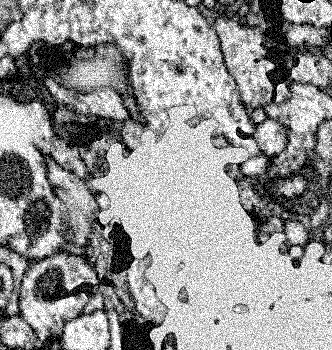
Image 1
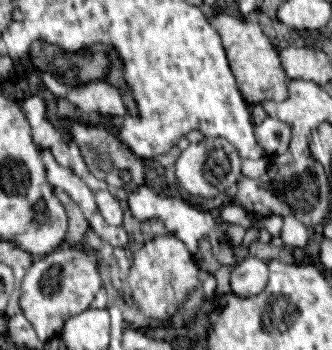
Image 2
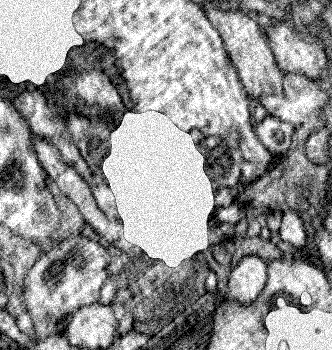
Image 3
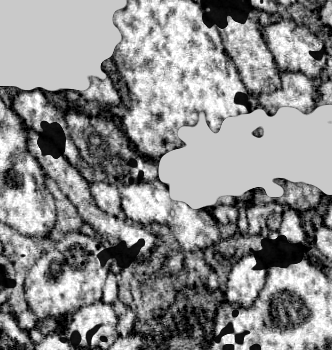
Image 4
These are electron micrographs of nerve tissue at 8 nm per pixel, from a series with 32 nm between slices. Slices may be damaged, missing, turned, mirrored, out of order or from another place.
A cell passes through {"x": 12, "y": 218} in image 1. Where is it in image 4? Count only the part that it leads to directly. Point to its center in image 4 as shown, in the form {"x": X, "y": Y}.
{"x": 11, "y": 183}

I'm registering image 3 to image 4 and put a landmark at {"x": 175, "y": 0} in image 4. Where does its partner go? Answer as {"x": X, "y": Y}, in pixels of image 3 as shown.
{"x": 175, "y": 0}

